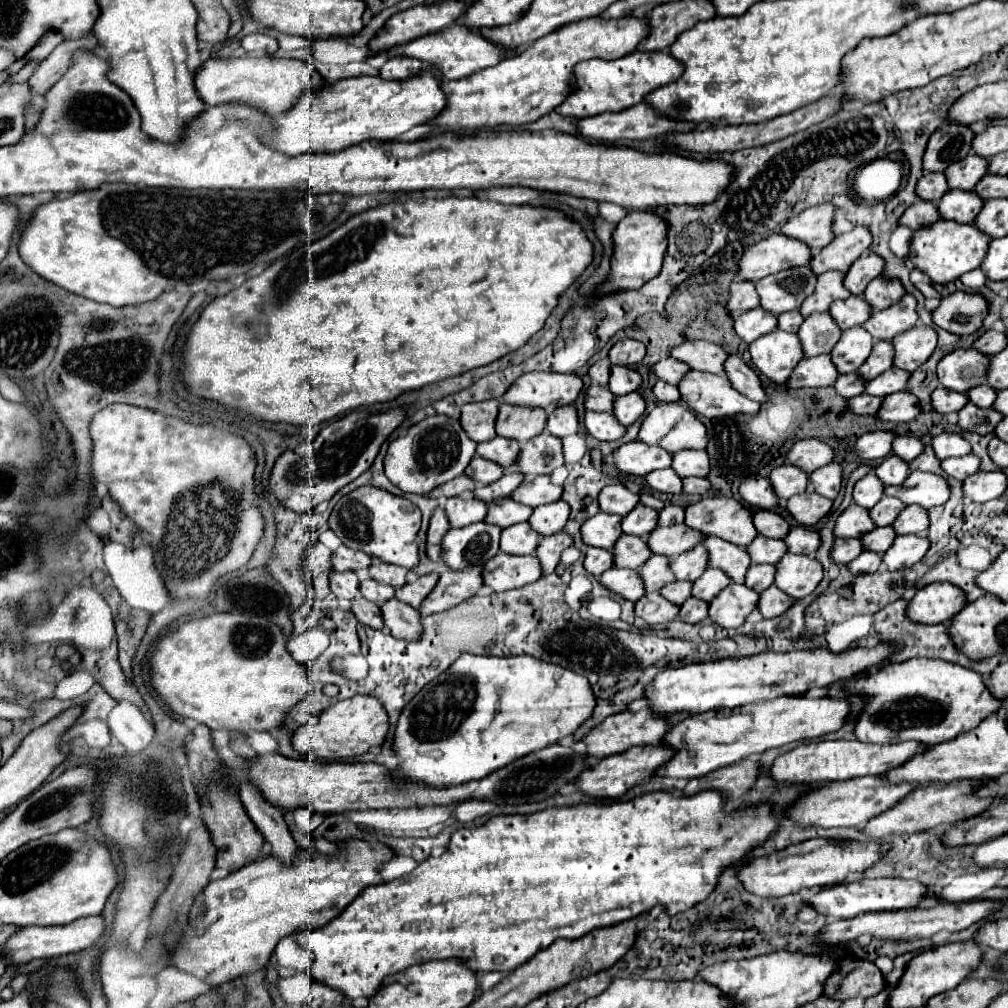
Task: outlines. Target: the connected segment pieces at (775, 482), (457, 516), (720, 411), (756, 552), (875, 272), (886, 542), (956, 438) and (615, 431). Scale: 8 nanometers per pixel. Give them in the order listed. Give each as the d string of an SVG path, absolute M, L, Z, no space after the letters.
M787 465L775 467L769 475L769 481L779 501L785 501L793 495L803 493L809 483L805 471L799 471L799 467L787 467Z
M451 497L445 501L445 513L449 519L451 527L465 527L471 523L479 523L487 515L487 505L479 499L461 499L461 497Z
M687 371L677 387L681 393L681 401L687 403L687 407L697 415L703 417L723 417L737 413L755 415L759 411L759 403L739 395L729 385L731 383L727 383L727 377L701 371Z
M757 535L745 547L745 551L749 553L753 563L771 563L771 565L775 565L775 561L779 561L779 557L787 553L787 549L783 547L783 539L767 539L761 535Z
M861 255L845 273L843 285L851 291L851 295L861 295L867 287L869 281L873 281L875 277L879 277L879 273L883 271L883 259L879 259L877 255Z
M875 527L873 531L869 531L867 535L861 537L861 543L863 543L865 551L885 553L891 547L893 539L895 539L893 527Z
M939 433L931 437L931 447L937 455L937 459L949 459L949 457L961 457L971 453L971 447L967 447L967 441L957 433Z
M585 411L583 423L587 433L599 441L615 441L625 433L625 427L621 423L615 423L615 417L611 413Z

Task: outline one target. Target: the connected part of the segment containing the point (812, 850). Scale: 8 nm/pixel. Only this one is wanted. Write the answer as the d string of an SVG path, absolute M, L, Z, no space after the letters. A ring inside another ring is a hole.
M811 839L799 845L789 845L783 851L775 851L767 857L749 859L737 873L739 883L759 897L783 897L799 893L801 889L825 887L843 881L849 873L863 873L875 859L879 859L879 847L885 843L835 843L825 839Z

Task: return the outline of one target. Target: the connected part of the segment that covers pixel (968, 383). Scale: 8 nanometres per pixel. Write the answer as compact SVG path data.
M957 349L947 353L937 365L939 383L951 391L965 393L971 387L985 383L987 363L989 359L979 355L975 349Z

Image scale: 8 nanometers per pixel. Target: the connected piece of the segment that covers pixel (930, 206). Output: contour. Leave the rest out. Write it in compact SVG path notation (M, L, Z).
M917 199L901 217L899 217L899 225L905 225L909 229L919 229L925 225L931 225L935 221L939 221L941 215L937 211L935 203L927 203L923 199Z

